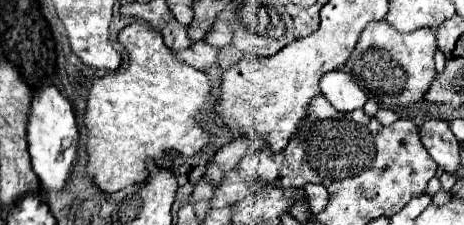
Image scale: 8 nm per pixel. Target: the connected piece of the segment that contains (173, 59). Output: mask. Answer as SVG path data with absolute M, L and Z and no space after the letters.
M145 22L125 26L117 40L129 52L129 68L119 74L95 78L85 110L85 126L89 132L87 174L103 192L117 192L125 186L145 182L149 176L149 158L159 168L177 172L203 148L213 148L215 156L225 144L241 136L249 138L251 146L252 140L265 140L259 134L249 134L227 126L217 112L223 72L243 60L263 56L241 52L232 45L231 38L231 44L217 48L219 62L215 66L197 70L183 64L173 50L165 46L161 34Z

